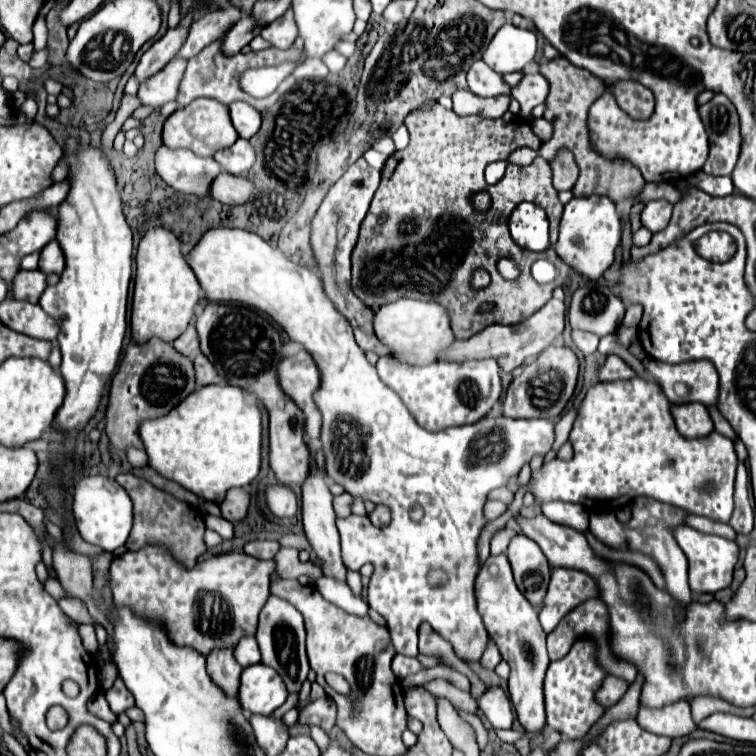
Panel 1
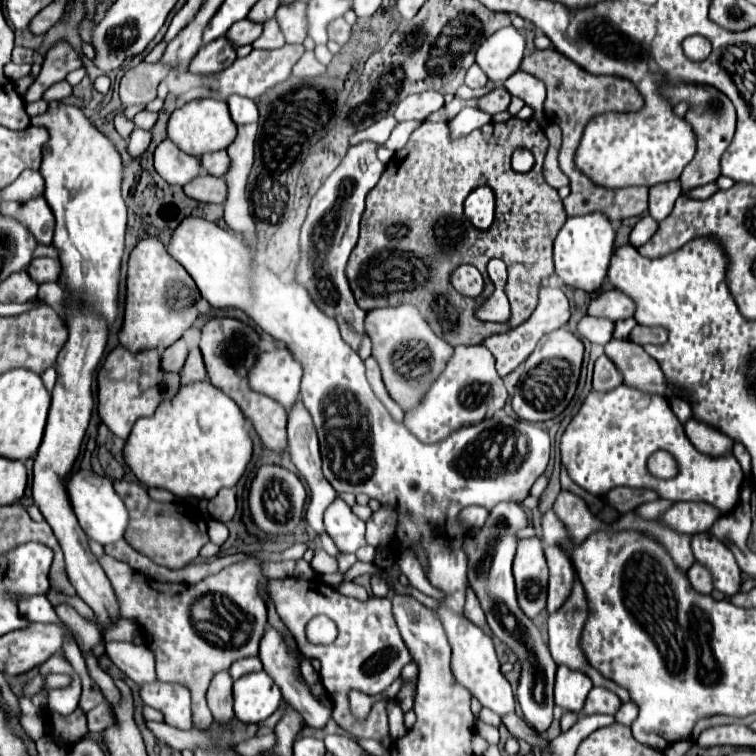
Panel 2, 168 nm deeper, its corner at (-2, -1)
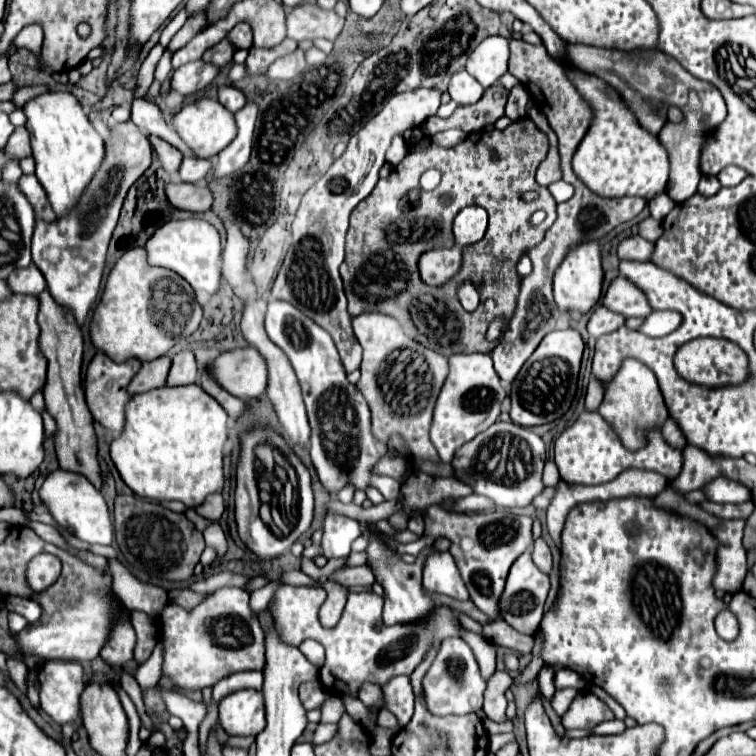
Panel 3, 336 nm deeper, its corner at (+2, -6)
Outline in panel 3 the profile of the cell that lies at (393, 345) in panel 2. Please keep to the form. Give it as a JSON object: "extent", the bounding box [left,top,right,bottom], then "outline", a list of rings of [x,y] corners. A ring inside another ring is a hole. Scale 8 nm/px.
{"extent":[352,314,448,460],"outline":[[[362,314],[352,318],[354,334],[364,348],[364,360],[360,366],[362,378],[358,380],[358,388],[364,394],[370,410],[372,410],[372,430],[374,436],[380,440],[388,440],[392,432],[398,432],[406,444],[412,450],[414,458],[422,460],[438,460],[438,454],[434,446],[430,444],[428,430],[432,420],[434,402],[438,398],[438,392],[448,376],[448,358],[422,346],[420,342],[412,340],[408,334],[404,334],[400,322],[386,314]],[[402,350],[414,350],[426,360],[428,366],[428,378],[396,378],[392,376],[396,358],[402,354]],[[422,394],[422,398],[418,398]]]}

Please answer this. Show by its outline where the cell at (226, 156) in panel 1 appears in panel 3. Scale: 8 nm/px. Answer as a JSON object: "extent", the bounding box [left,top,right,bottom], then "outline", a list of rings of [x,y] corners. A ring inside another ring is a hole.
{"extent":[180,158,212,182],"outline":[[[184,158],[182,166],[180,166],[180,180],[182,182],[202,182],[206,178],[206,174],[212,170],[212,162],[210,160],[202,160],[202,158]]]}

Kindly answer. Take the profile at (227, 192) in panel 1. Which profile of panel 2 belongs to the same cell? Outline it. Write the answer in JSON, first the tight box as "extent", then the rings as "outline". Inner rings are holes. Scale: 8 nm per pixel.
{"extent":[184,175,226,203],"outline":[[[198,175],[190,185],[184,185],[184,193],[200,203],[222,203],[226,197],[226,183],[224,179],[212,175]]]}

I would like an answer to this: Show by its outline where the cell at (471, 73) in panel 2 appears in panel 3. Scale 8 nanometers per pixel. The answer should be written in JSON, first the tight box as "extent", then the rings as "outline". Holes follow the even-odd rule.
{"extent":[448,70,484,106],"outline":[[[462,70],[462,72],[452,76],[448,92],[462,106],[462,104],[478,102],[482,98],[482,94],[484,94],[484,88],[476,82],[476,78],[472,78],[466,70]]]}

